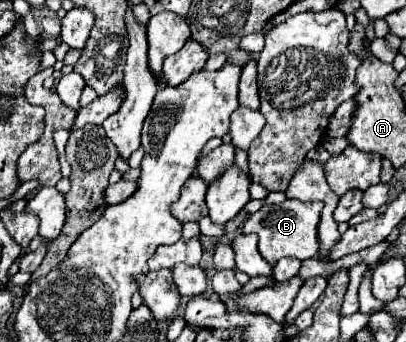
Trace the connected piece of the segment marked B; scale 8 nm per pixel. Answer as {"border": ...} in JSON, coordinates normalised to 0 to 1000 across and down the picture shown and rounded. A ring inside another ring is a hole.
{"border":[[[702,585],[692,596],[648,602],[643,614],[623,620],[608,649],[599,655],[599,678],[638,690],[638,737],[643,749],[672,778],[687,754],[776,754],[786,737],[786,643],[791,643],[796,591],[741,591],[741,585]]]}

